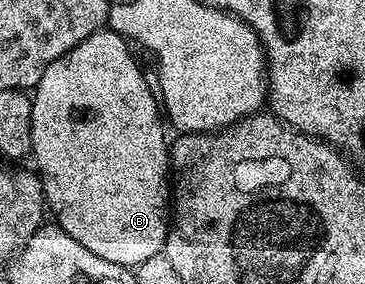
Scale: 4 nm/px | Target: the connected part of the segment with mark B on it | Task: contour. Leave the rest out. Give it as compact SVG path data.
M104 28L45 68L31 100L30 157L35 158L33 166L43 182L46 205L55 213L59 229L73 236L77 244L85 244L93 256L137 268L149 256L163 253L173 190L169 185L169 138L163 135L161 106L127 42L124 35Z

